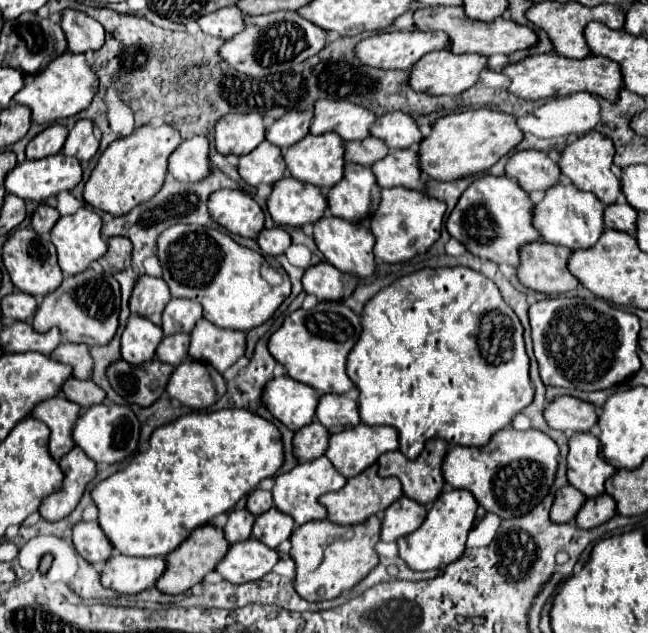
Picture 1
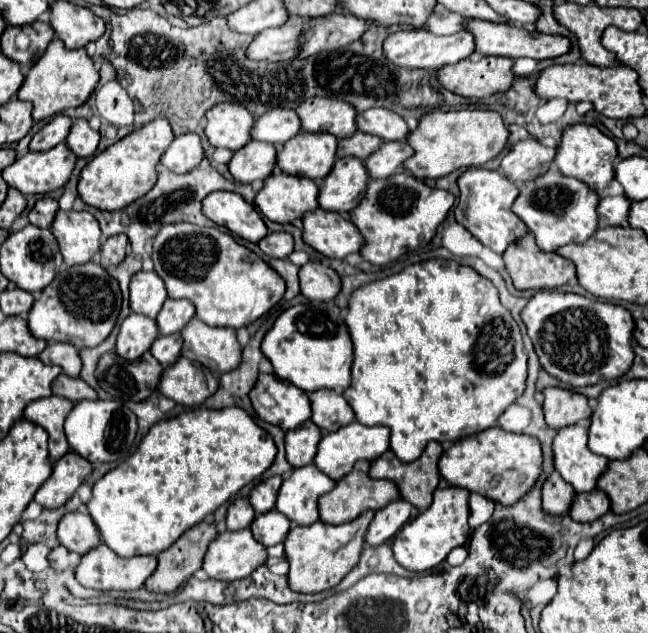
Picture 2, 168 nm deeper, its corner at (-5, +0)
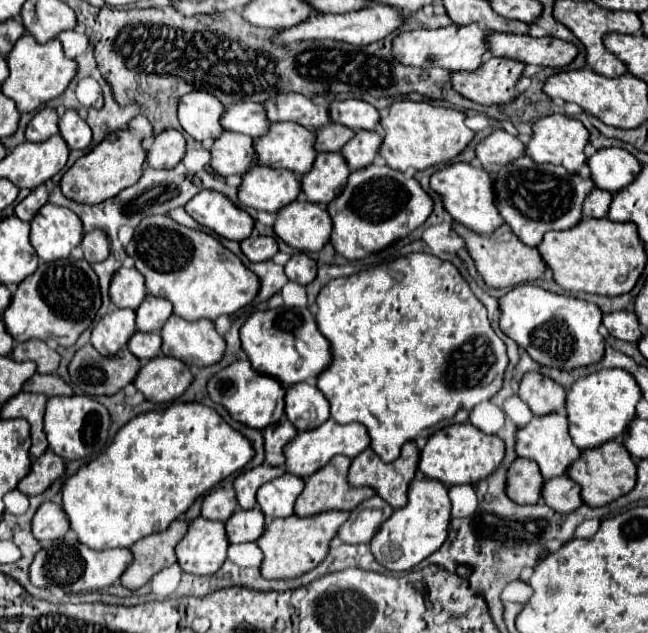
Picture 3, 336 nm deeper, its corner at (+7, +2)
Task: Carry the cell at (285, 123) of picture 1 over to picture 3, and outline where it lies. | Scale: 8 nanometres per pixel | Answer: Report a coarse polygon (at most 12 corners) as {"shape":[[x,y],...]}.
{"shape":[[256,102],[232,104],[220,126],[260,138],[268,132],[264,108]]}

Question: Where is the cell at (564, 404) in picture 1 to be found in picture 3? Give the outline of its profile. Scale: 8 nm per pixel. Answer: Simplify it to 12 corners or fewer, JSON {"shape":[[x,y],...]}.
{"shape":[[526,372],[518,396],[536,416],[564,408],[566,390]]}

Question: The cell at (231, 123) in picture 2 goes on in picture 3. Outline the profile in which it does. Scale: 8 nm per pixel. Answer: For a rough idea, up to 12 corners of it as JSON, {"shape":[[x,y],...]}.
{"shape":[[204,92],[178,102],[180,126],[194,138],[218,138],[222,102]]}

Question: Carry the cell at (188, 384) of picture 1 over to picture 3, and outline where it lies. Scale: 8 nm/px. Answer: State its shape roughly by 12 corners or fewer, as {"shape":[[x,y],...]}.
{"shape":[[158,356],[132,384],[148,402],[184,394],[192,374],[184,362]]}

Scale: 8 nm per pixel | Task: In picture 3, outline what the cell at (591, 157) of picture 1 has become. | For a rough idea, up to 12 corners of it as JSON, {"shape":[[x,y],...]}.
{"shape":[[552,114],[532,124],[526,156],[586,166],[588,130],[582,122]]}

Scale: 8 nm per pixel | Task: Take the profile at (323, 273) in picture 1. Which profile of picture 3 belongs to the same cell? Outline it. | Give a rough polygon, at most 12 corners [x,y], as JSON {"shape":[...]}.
{"shape":[[300,252],[290,256],[284,270],[302,286],[316,278],[316,262]]}

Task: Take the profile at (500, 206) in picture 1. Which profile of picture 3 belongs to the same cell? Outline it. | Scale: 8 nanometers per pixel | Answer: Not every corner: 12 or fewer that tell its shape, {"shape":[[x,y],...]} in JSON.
{"shape":[[466,162],[430,176],[448,214],[478,234],[502,216],[492,178]]}

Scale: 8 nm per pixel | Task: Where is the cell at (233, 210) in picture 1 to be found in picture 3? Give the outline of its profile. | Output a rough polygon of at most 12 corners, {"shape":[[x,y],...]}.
{"shape":[[214,190],[198,192],[186,212],[214,234],[248,238],[254,220]]}

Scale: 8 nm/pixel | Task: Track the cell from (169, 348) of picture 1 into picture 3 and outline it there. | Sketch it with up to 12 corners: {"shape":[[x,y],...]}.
{"shape":[[136,332],[128,350],[140,360],[160,354],[158,332]]}

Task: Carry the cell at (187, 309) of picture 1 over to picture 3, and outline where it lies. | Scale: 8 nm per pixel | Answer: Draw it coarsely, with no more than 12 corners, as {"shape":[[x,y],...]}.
{"shape":[[146,296],[136,308],[136,330],[160,330],[170,316],[168,300]]}

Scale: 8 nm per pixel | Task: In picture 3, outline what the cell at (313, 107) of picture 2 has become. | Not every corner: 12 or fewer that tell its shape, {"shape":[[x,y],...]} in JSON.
{"shape":[[276,94],[262,104],[270,122],[318,128],[330,122],[326,106],[308,96]]}

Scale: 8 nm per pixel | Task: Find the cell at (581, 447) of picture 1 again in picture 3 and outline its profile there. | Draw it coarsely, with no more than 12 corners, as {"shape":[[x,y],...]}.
{"shape":[[562,412],[534,416],[516,430],[518,456],[544,480],[580,458]]}

